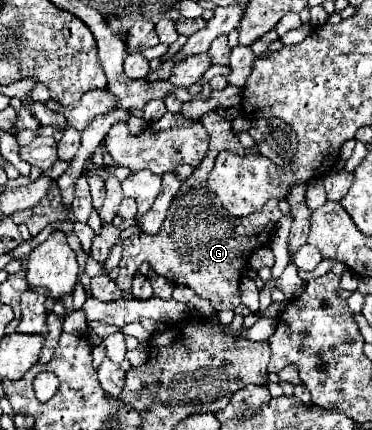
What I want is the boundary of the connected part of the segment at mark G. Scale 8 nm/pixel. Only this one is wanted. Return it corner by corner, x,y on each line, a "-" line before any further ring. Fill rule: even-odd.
215,110
201,116
201,124
209,134
209,150
203,158
203,162
195,168
195,172
181,184
177,196
173,198
167,218
163,220
157,234
137,234
123,242
123,256
121,256
121,272
115,284
127,292
131,290
133,272
139,270
141,262
149,262
153,270
173,284
183,284
195,290
197,296
207,298
211,306
221,310
237,310
241,306
239,300
239,282
249,266
249,256
259,246
265,246
271,242
275,224
281,218
279,200
271,198
261,210
245,216
245,218
233,218
229,216
221,204
217,204
217,198
207,190
205,180
213,168
213,160
221,150
229,152
245,152
239,138
235,136
231,122
219,116

